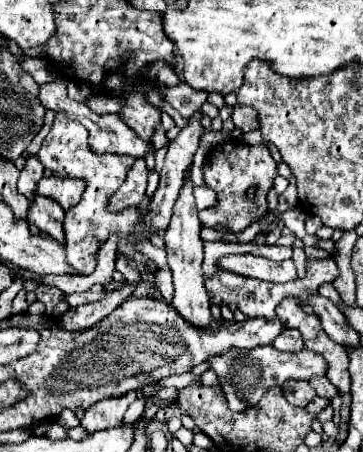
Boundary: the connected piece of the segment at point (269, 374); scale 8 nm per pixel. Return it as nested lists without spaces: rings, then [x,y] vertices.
[[[271,345],[245,353],[225,353],[223,357],[211,357],[209,365],[221,381],[221,389],[231,411],[249,409],[263,397],[263,389],[283,385],[289,379],[311,379],[327,375],[327,361],[323,361],[319,353],[313,353],[309,349],[303,349],[299,353],[283,353],[273,349]]]

